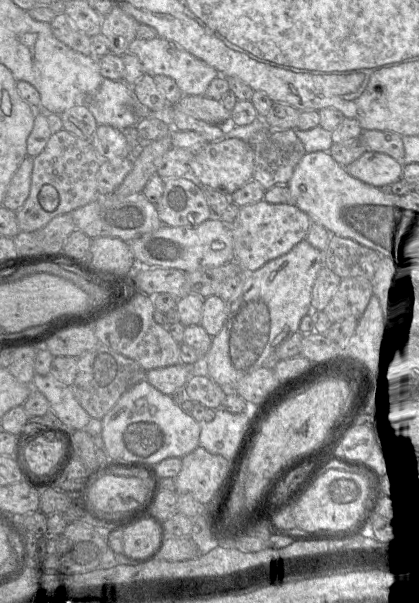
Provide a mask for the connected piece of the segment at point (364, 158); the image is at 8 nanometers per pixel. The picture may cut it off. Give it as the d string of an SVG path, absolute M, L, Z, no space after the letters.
M367 150L357 160L346 166L347 172L374 187L391 185L403 175L403 162L391 156Z

